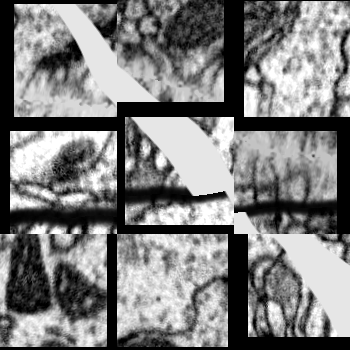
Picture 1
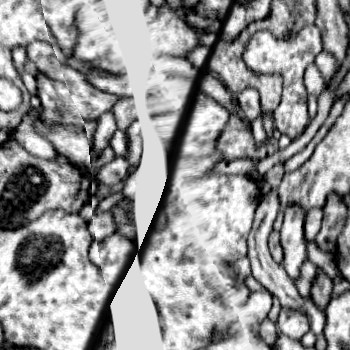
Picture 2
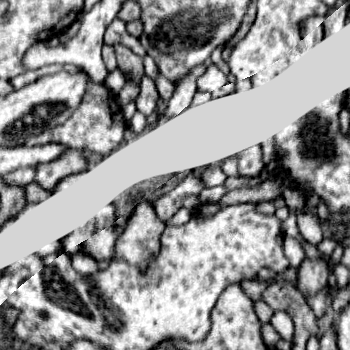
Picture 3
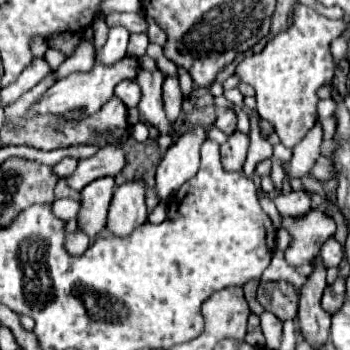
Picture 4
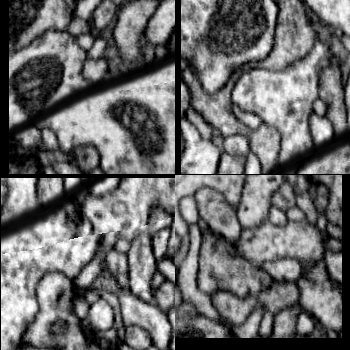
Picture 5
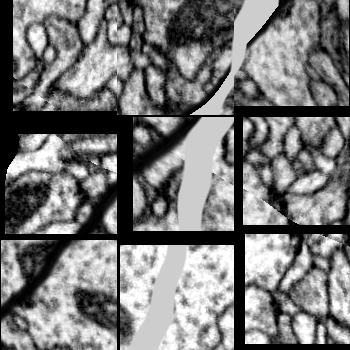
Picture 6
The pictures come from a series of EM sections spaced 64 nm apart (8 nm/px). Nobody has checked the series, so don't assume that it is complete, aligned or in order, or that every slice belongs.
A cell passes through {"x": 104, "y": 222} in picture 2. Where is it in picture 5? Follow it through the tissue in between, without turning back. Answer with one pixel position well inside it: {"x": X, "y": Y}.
{"x": 93, "y": 70}

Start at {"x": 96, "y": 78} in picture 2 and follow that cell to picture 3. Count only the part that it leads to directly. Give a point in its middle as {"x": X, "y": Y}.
{"x": 116, "y": 80}

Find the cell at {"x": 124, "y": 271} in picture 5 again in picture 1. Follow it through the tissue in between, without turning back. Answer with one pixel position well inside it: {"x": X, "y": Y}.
{"x": 279, "y": 281}

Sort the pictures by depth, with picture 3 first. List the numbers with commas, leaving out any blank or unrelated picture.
3, 1, 4, 6, 5, 2

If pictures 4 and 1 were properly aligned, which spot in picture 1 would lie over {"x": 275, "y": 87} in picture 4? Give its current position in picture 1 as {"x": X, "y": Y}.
{"x": 291, "y": 87}

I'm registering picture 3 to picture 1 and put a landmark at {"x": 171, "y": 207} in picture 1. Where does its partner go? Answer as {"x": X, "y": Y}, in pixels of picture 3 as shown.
{"x": 183, "y": 227}

